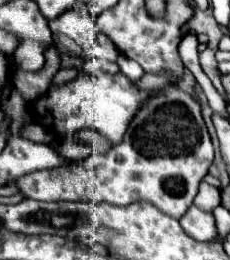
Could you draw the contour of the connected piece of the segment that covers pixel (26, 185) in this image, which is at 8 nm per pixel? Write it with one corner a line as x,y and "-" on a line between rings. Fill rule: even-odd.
176,85
162,87
140,111
132,117
122,143
114,145
104,155
90,155
82,161
68,161
66,167
52,167
52,171
34,171
32,175
24,175
18,179
18,189
30,197
40,201
92,201
92,203
112,203
112,205
128,205
134,201
150,201
160,207
166,215
180,219
188,207
192,205
198,185
202,177
208,173
208,167
214,159
214,145
206,123
202,119
200,103
186,91

